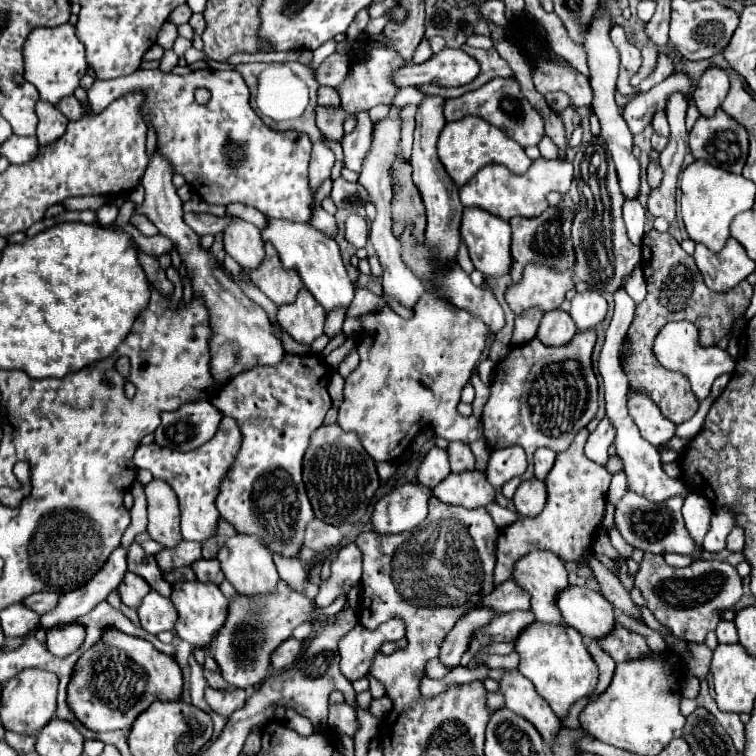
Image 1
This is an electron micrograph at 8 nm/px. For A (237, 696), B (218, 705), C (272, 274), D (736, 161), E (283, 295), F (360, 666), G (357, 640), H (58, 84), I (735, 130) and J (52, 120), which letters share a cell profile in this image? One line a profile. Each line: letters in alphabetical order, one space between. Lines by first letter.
A B
C E
D I
F G
H
J

